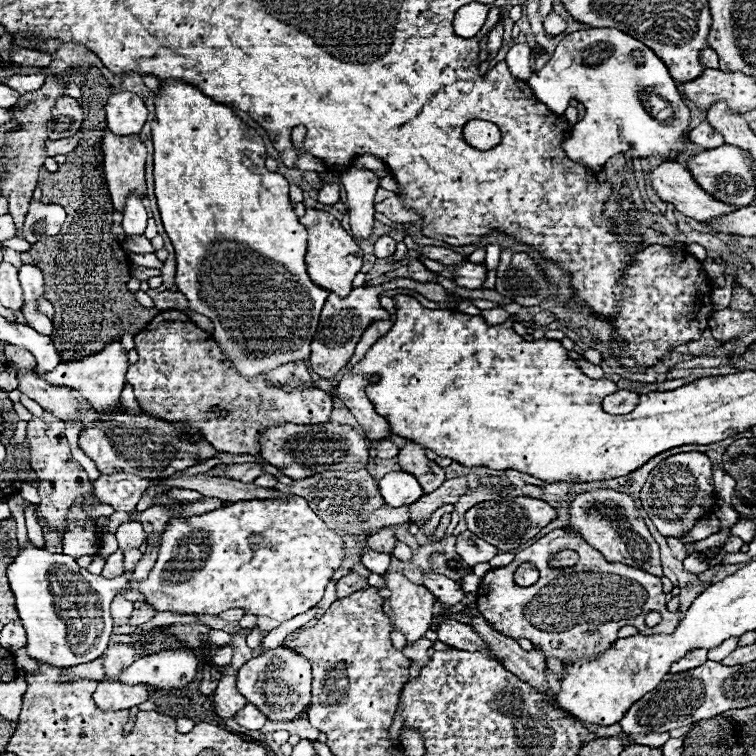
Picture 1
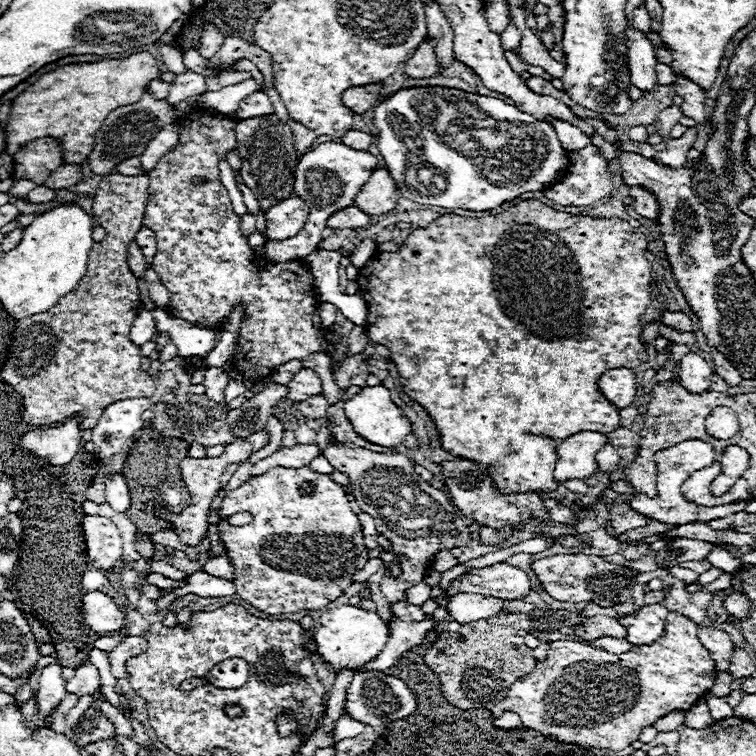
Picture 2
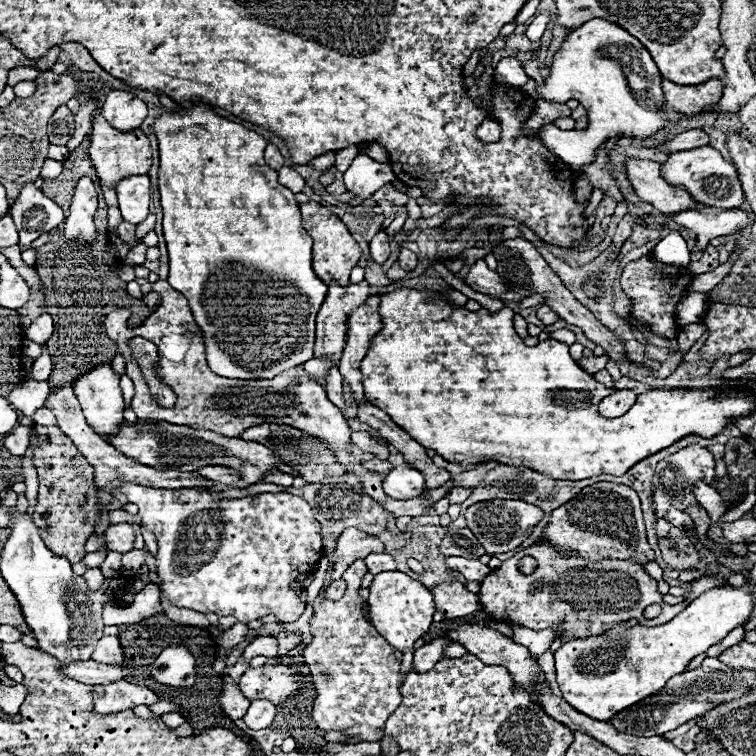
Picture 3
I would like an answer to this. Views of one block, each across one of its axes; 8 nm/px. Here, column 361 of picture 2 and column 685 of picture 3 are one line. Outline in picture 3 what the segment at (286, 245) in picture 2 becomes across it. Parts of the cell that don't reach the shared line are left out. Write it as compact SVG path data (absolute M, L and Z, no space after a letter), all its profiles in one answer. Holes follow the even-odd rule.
M702 146L694 150L682 150L672 152L668 160L660 166L660 174L666 182L684 188L696 202L702 202L704 206L716 206L716 208L738 208L744 202L740 180L736 176L736 168L728 164L718 150L712 146Z

